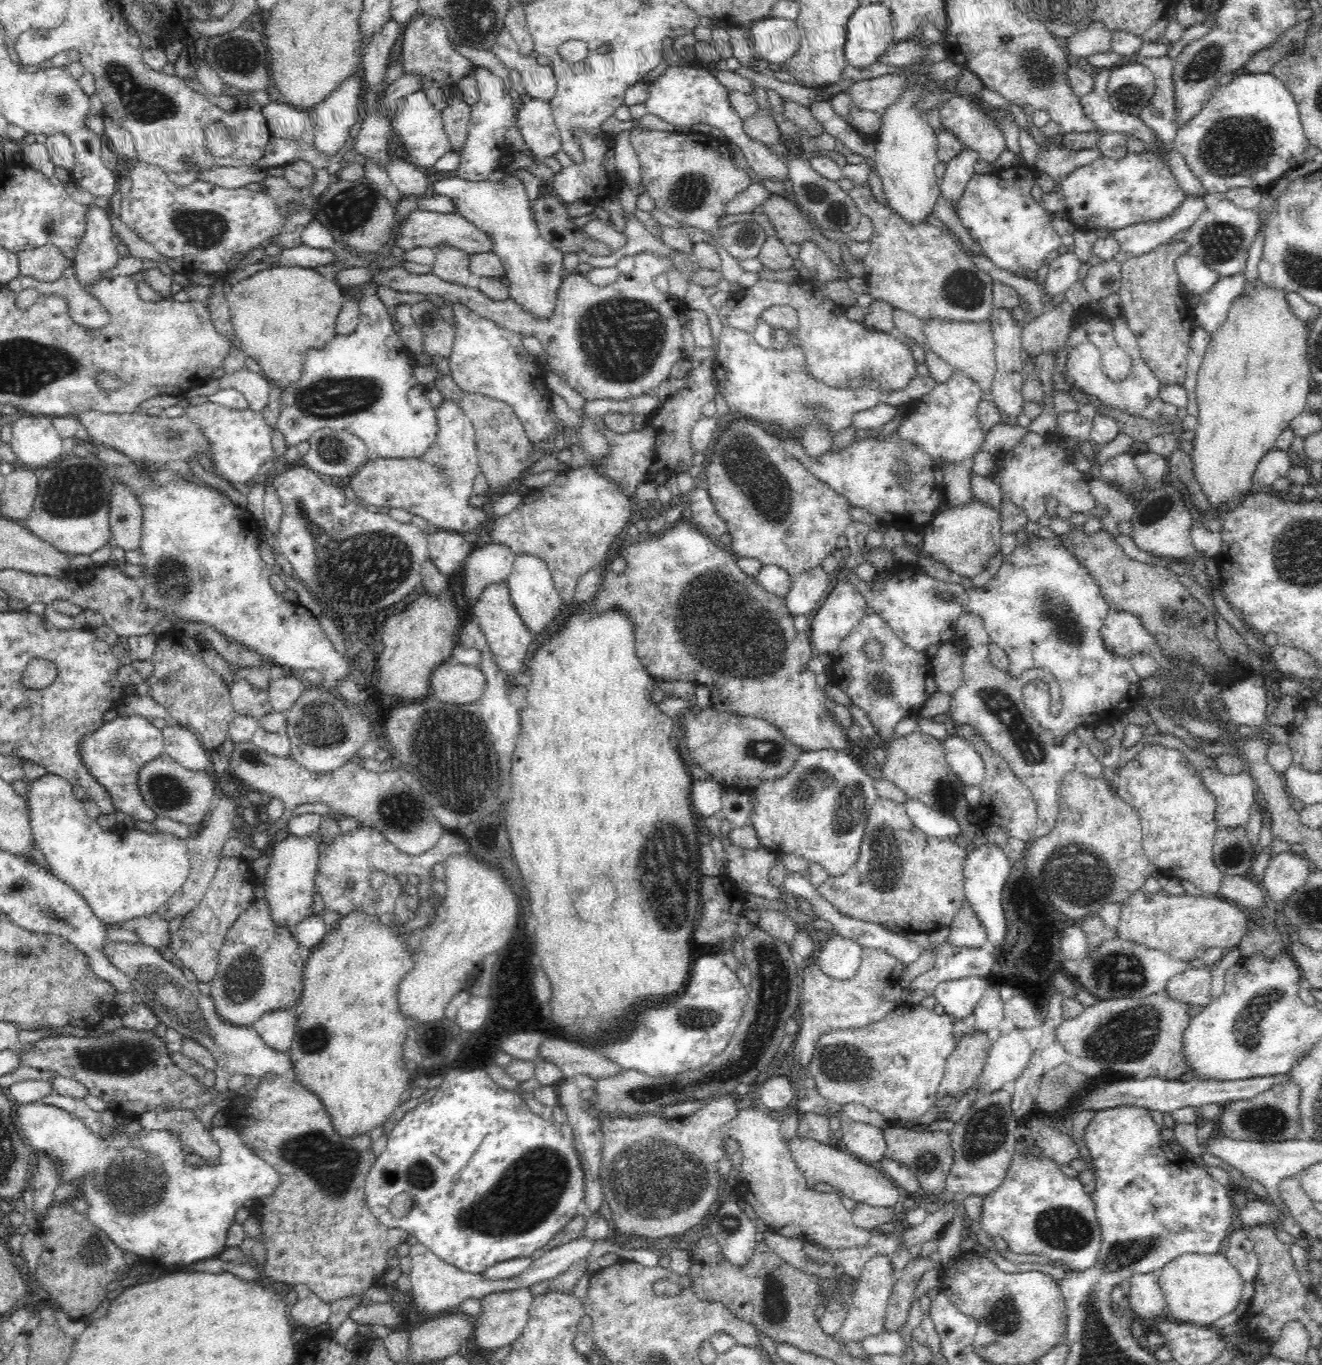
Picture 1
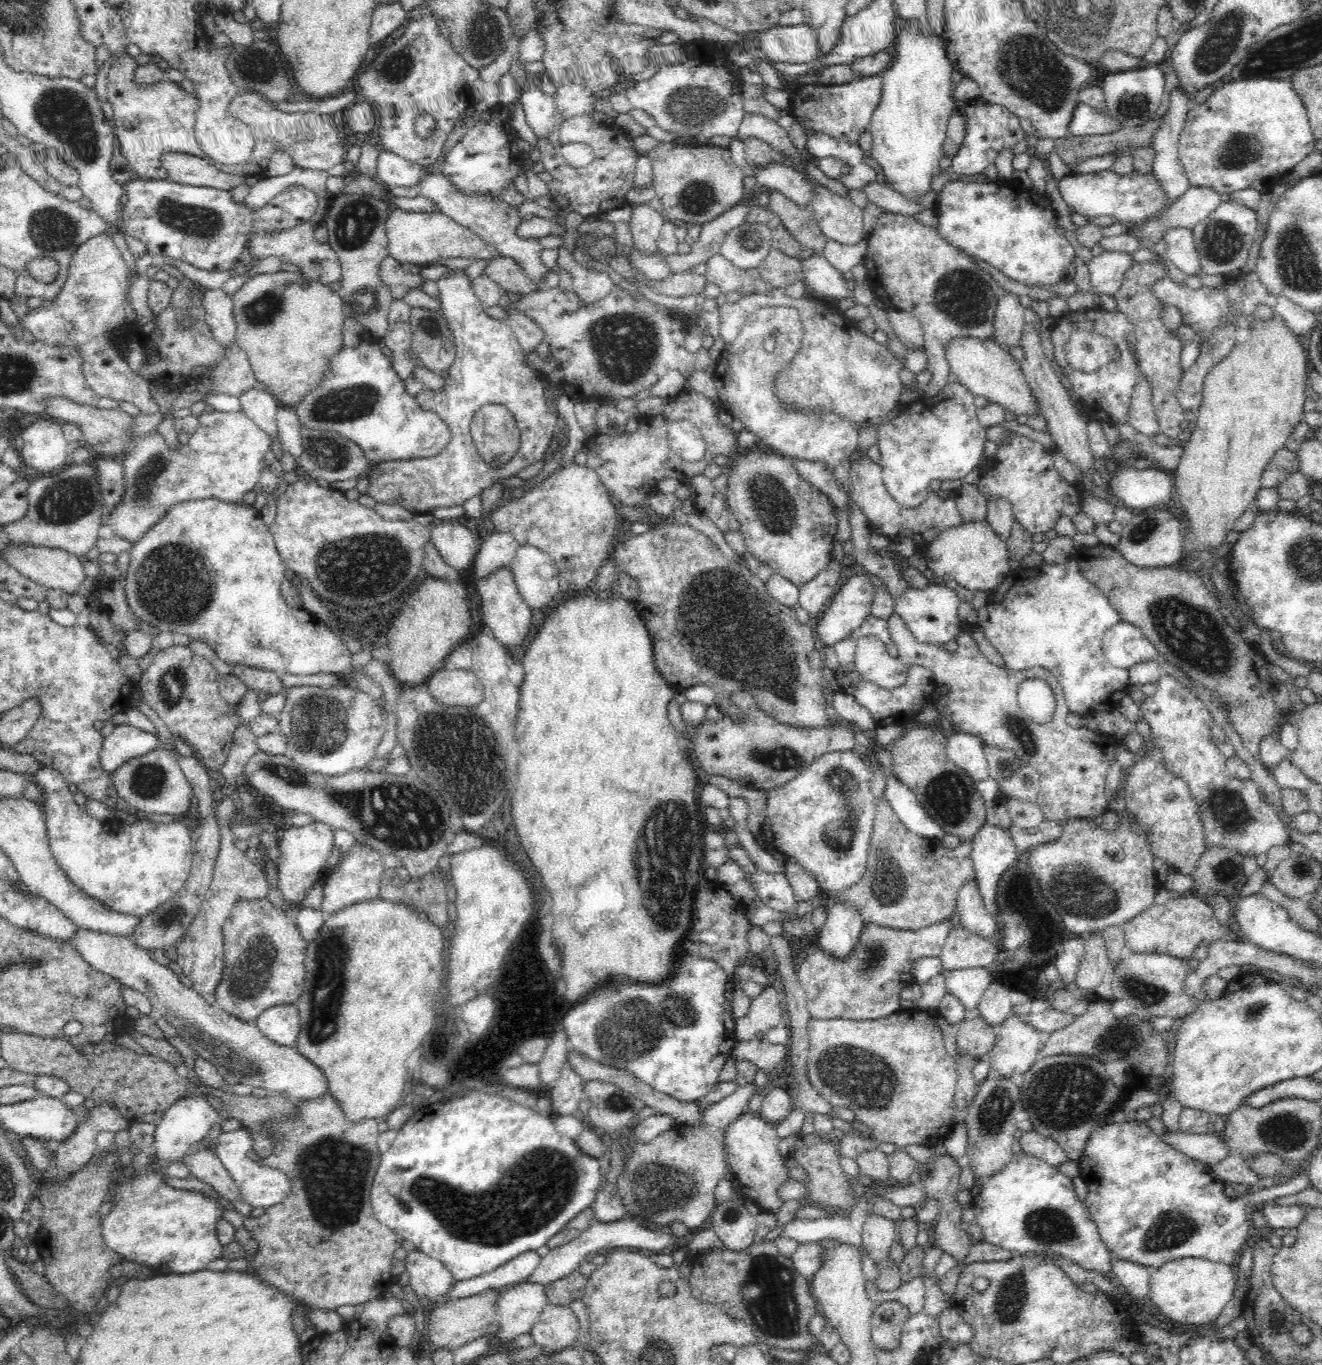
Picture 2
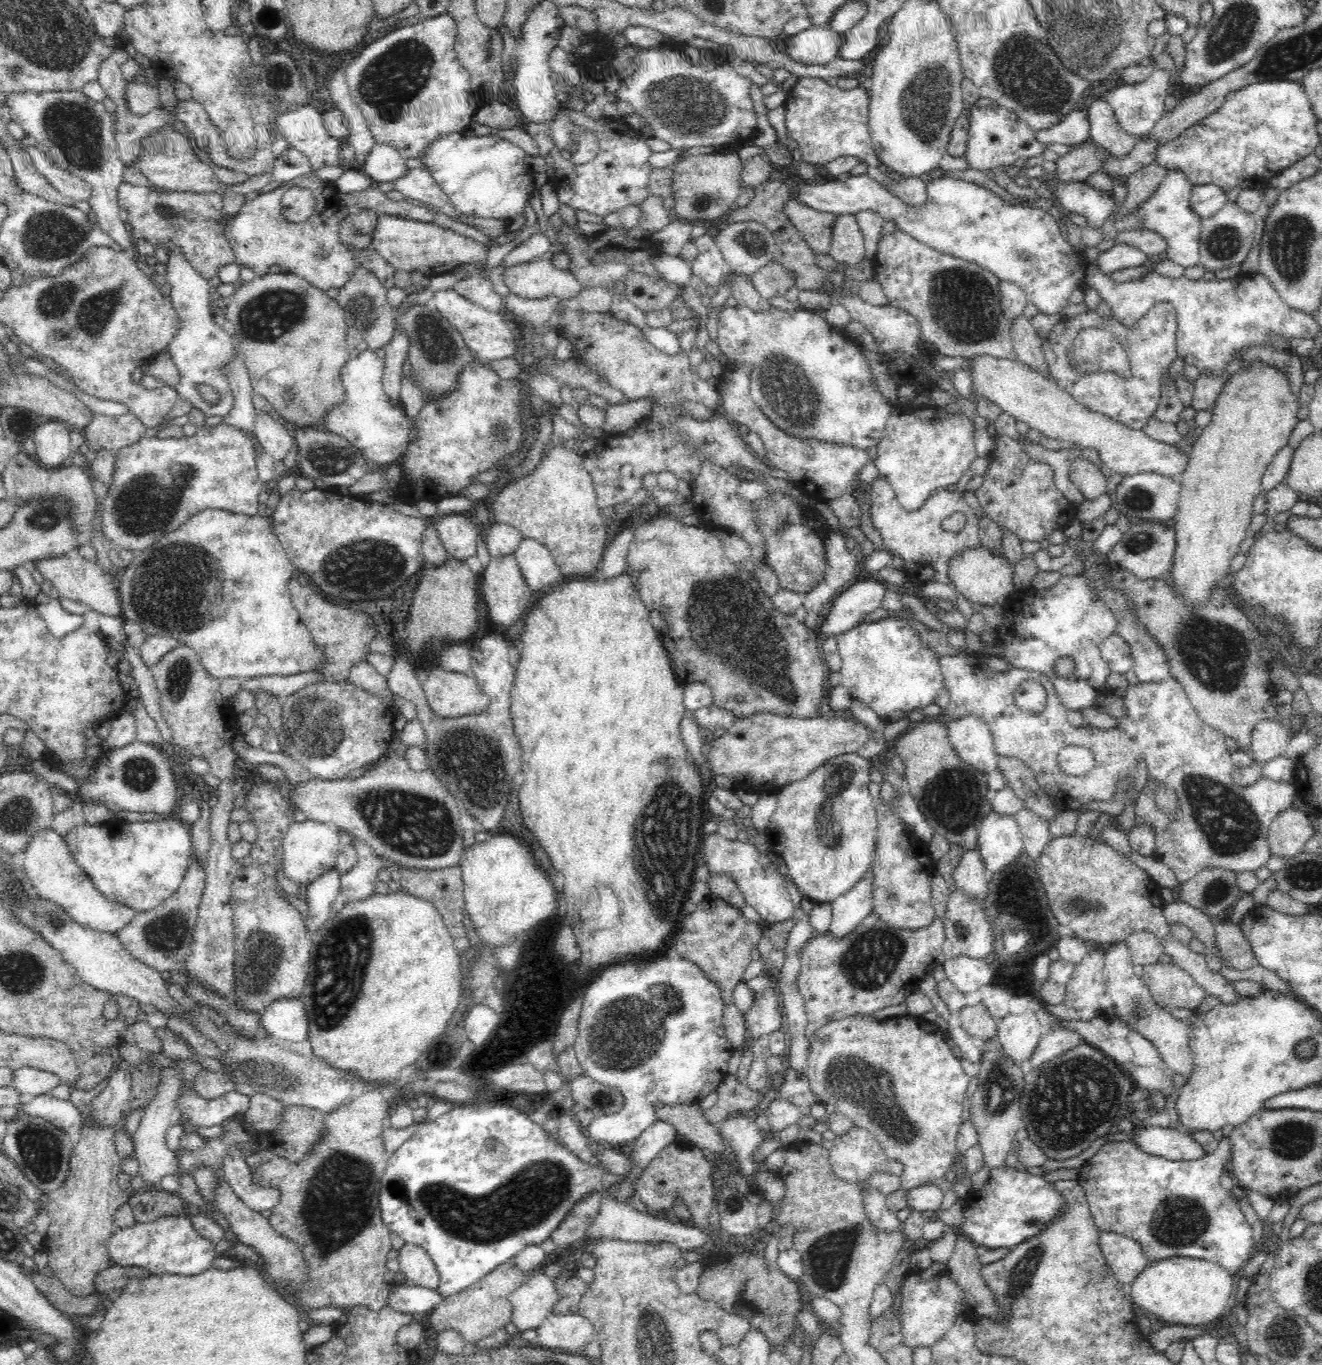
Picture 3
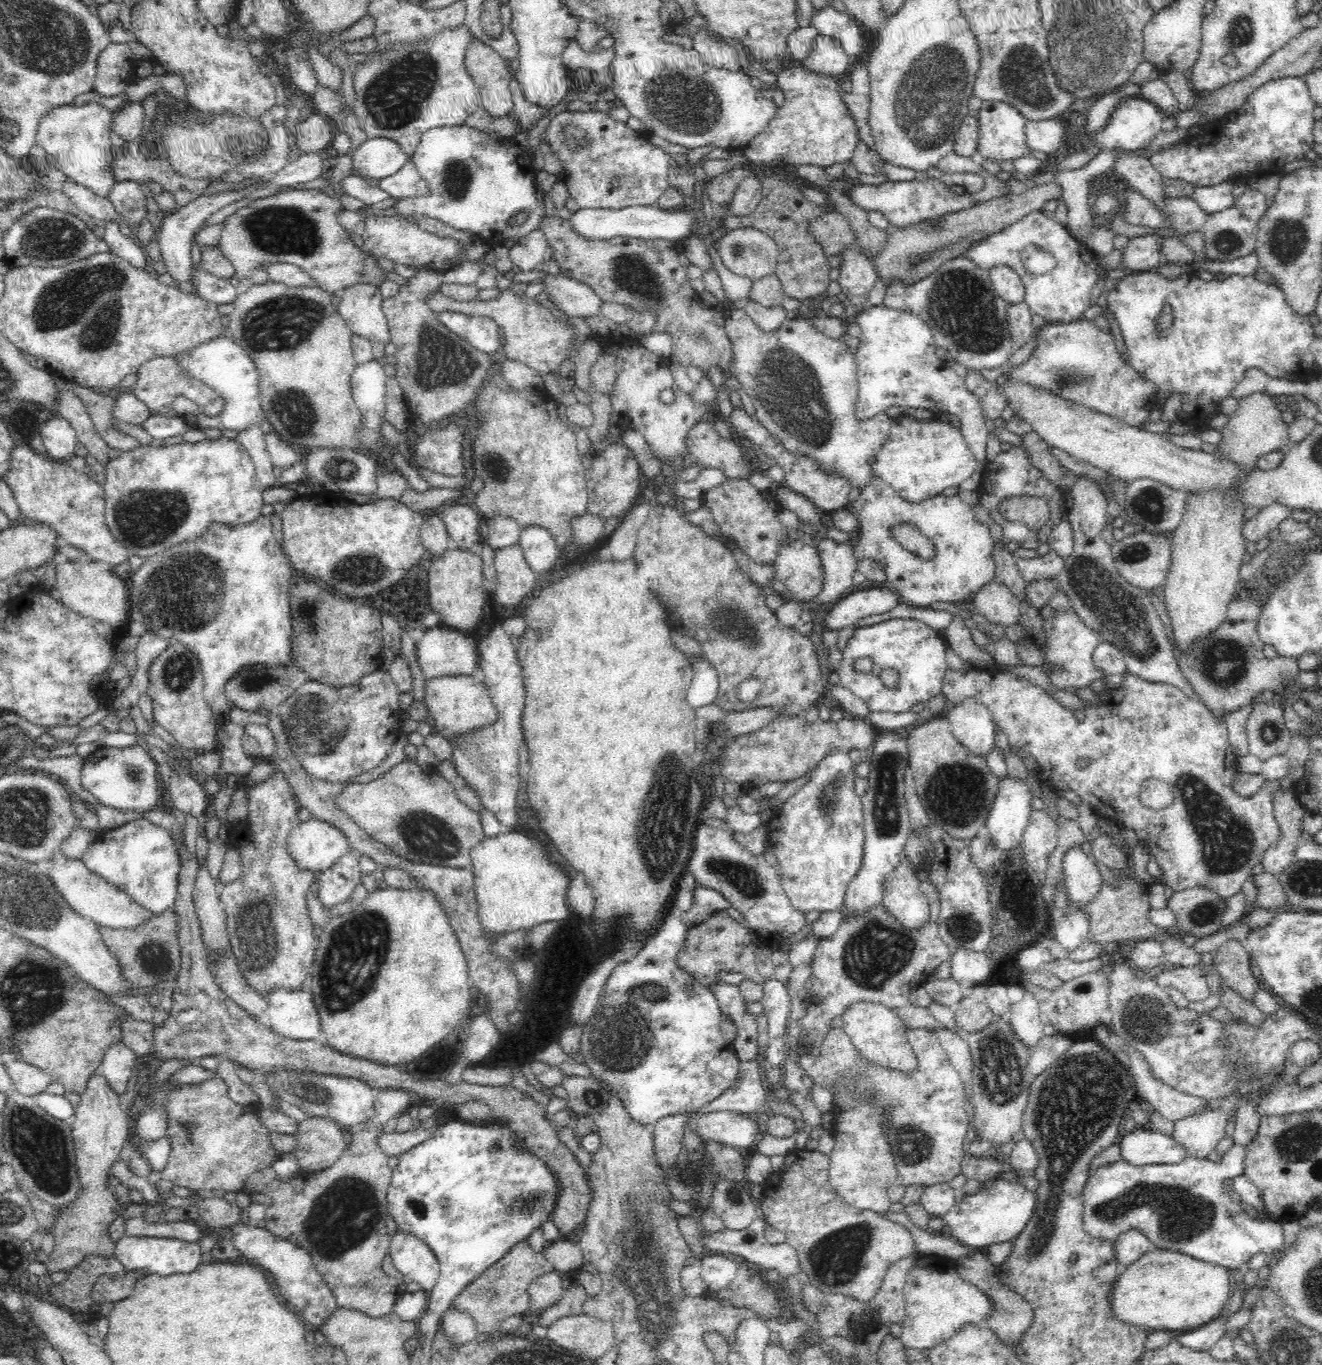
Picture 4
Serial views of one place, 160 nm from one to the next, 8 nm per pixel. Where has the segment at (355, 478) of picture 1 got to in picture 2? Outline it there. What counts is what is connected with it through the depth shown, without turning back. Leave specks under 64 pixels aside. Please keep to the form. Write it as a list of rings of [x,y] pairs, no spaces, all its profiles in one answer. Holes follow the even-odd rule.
[[[456,269],[453,275],[440,277],[437,281],[439,301],[443,317],[448,326],[453,330],[456,342],[456,358],[445,379],[444,387],[438,393],[431,394],[427,391],[419,392],[416,403],[424,411],[432,411],[440,416],[448,425],[450,438],[448,444],[433,457],[411,458],[401,461],[388,461],[377,463],[374,470],[369,470],[368,479],[372,481],[367,494],[376,502],[384,504],[400,504],[414,514],[428,514],[435,508],[444,506],[460,506],[472,496],[478,496],[482,490],[489,488],[495,481],[515,477],[520,471],[530,464],[535,464],[549,455],[550,440],[557,434],[560,418],[553,407],[553,401],[547,392],[549,380],[538,371],[528,367],[526,354],[522,346],[504,320],[490,317],[485,306],[480,302],[472,288],[472,278],[464,275],[464,270]],[[488,404],[506,406],[519,426],[520,446],[516,454],[501,467],[492,467],[489,462],[480,456],[473,441],[470,424],[480,408]]]

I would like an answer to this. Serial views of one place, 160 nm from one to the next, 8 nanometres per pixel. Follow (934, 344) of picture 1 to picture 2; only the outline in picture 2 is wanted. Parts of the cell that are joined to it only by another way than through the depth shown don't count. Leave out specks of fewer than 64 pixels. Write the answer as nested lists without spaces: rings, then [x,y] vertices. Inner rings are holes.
[[[978,338],[953,339],[947,347],[946,359],[949,363],[951,377],[958,380],[976,398],[983,396],[989,403],[1000,404],[1004,409],[1012,411],[1015,415],[1043,416],[1041,407],[1035,400],[1032,388],[1022,373],[1021,364],[1014,356],[1003,350],[995,340]]]

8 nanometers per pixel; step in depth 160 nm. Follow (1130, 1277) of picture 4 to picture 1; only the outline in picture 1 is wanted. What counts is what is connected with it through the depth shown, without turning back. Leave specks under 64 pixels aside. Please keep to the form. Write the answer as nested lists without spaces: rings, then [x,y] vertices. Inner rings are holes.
[[[1223,1252],[1183,1254],[1167,1262],[1157,1273],[1170,1320],[1207,1327],[1232,1313],[1241,1301],[1244,1280]]]

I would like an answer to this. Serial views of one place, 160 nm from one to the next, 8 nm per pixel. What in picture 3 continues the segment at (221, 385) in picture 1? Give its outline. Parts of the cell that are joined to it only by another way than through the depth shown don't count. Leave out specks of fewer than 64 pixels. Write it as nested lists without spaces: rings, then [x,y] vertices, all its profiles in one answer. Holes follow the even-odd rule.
[[[257,411],[254,433],[262,446],[262,452],[273,456],[276,461],[288,456],[292,442],[295,440],[291,429],[272,414]]]

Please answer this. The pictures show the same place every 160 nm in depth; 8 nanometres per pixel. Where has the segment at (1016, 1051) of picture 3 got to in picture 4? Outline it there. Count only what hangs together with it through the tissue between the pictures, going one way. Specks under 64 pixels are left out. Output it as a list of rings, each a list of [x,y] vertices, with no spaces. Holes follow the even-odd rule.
[[[1026,994],[1022,1002],[1014,1003],[1010,1010],[1010,1025],[1016,1037],[1029,1049],[1036,1046],[1044,1037],[1045,1019],[1038,1010],[1038,1000],[1034,994]]]

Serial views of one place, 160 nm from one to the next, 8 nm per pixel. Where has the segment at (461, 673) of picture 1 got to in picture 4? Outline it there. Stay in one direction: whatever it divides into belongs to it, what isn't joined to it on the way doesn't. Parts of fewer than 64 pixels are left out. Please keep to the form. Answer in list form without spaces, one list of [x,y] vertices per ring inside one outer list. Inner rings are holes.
[[[452,675],[426,680],[423,698],[434,719],[434,731],[447,740],[452,740],[454,736],[460,736],[460,734],[468,734],[482,726],[488,726],[498,718],[498,711],[488,693],[488,686],[484,684],[480,675]]]

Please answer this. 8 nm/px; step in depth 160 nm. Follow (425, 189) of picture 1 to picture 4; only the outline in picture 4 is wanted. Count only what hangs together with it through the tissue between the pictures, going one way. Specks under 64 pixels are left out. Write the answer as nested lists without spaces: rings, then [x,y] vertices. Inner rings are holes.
[[[388,138],[367,139],[366,142],[360,144],[360,146],[353,151],[351,157],[356,174],[366,179],[376,178],[376,180],[382,180],[383,178],[392,176],[408,162],[408,154],[401,149],[400,144]]]

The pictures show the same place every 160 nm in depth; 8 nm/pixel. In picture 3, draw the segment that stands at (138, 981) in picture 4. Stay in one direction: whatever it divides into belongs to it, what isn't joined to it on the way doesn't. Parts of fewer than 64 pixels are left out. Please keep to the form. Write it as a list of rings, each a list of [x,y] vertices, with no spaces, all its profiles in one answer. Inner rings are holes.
[[[192,856],[192,862],[184,875],[183,882],[170,899],[160,903],[156,908],[137,912],[124,928],[114,933],[137,962],[144,963],[158,973],[171,973],[176,970],[184,972],[199,904],[206,888],[206,865],[207,861],[196,861],[196,857]]]

